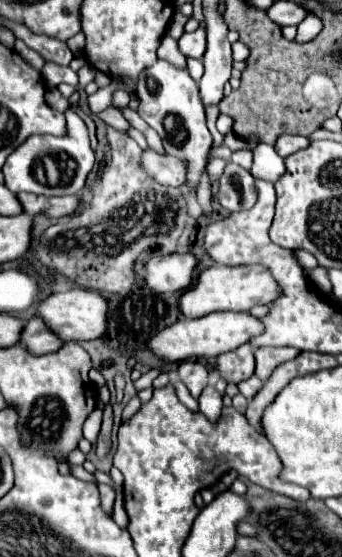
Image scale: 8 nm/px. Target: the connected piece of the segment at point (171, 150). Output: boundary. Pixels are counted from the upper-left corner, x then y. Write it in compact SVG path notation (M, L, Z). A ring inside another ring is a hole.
M157 61L155 65L147 67L143 75L139 75L139 83L135 89L139 97L139 109L137 113L159 133L163 147L169 155L185 161L187 167L187 181L185 185L189 189L197 189L201 175L207 167L207 155L211 149L211 133L205 125L205 111L199 103L199 87L191 79L189 71L177 69L167 61Z

